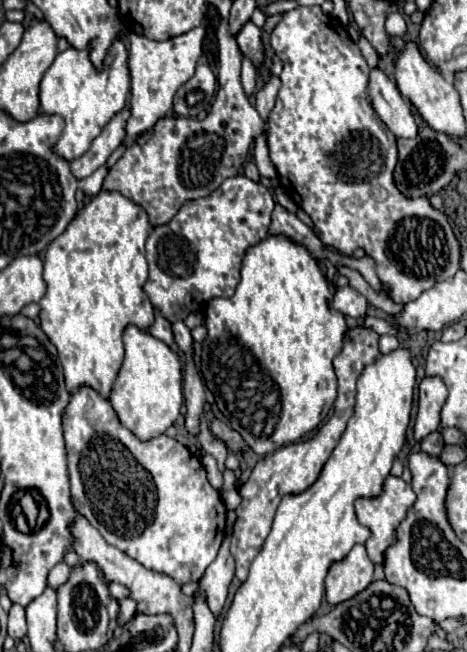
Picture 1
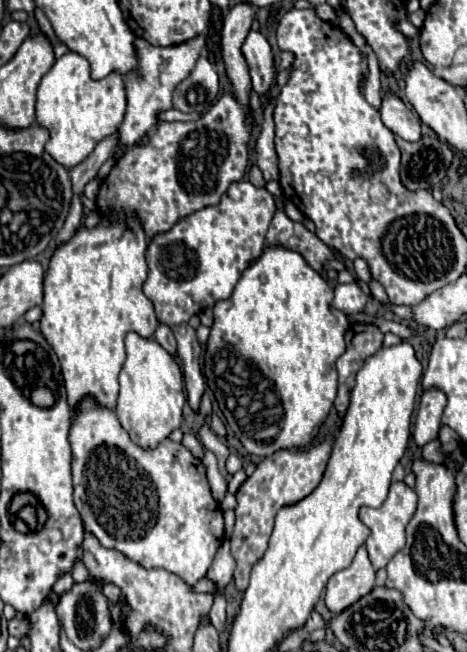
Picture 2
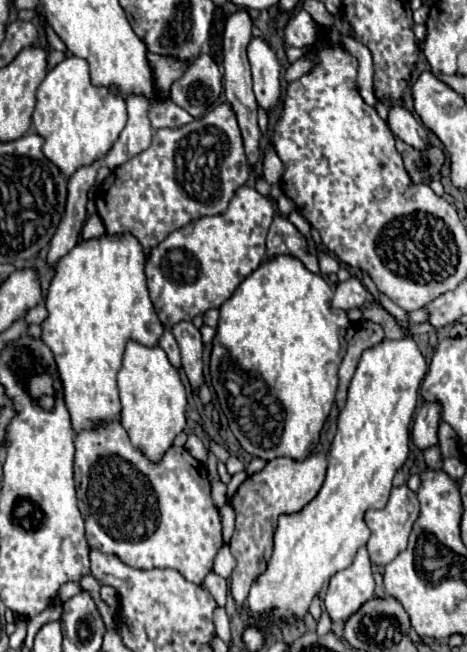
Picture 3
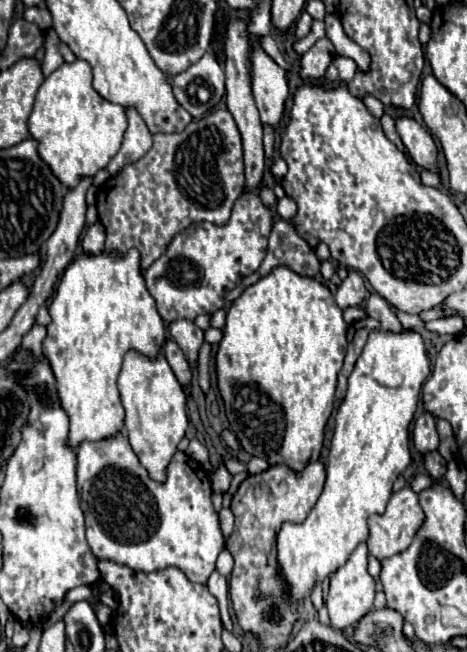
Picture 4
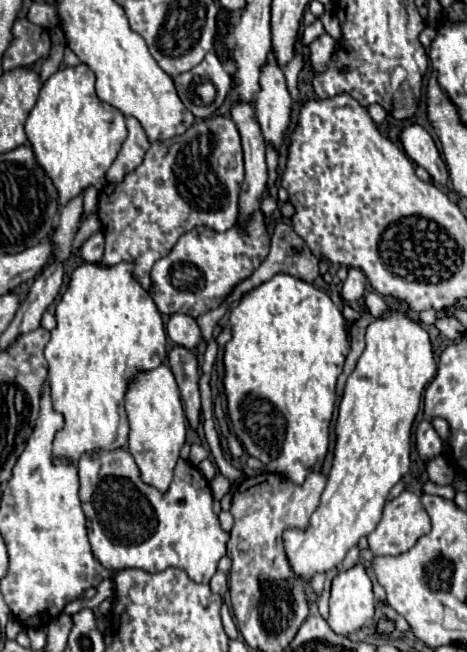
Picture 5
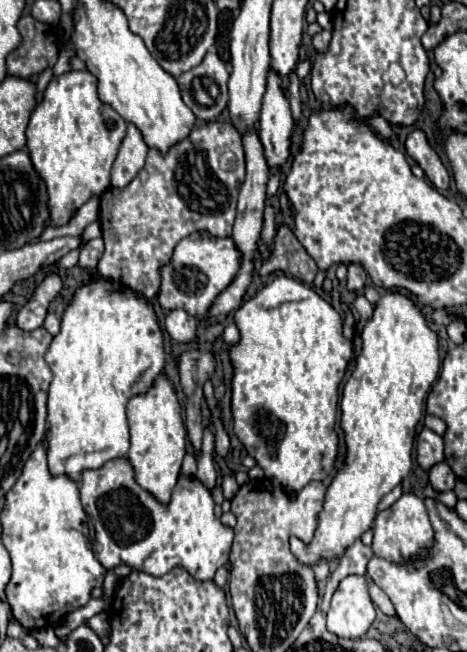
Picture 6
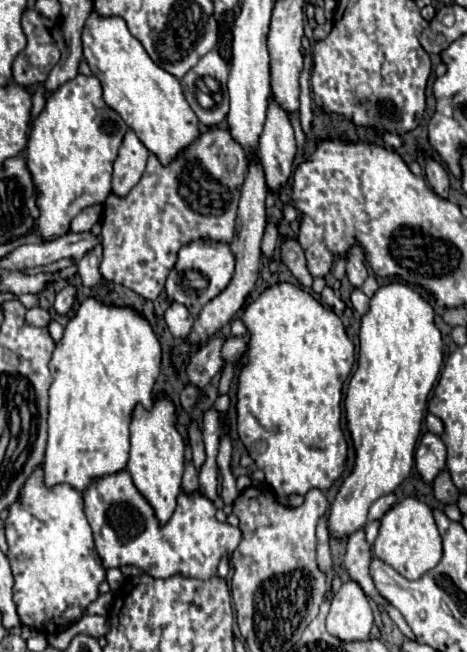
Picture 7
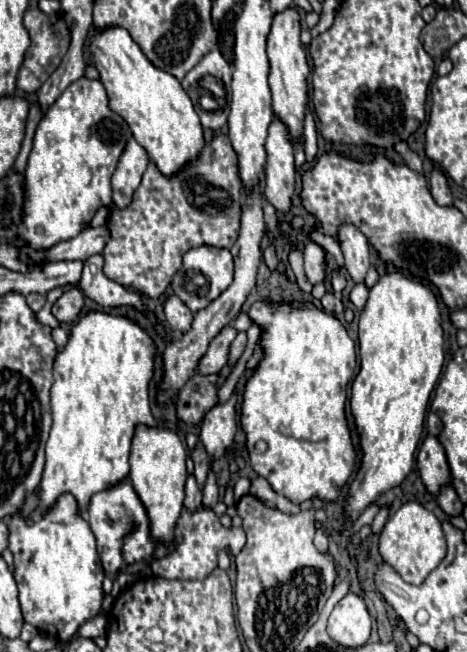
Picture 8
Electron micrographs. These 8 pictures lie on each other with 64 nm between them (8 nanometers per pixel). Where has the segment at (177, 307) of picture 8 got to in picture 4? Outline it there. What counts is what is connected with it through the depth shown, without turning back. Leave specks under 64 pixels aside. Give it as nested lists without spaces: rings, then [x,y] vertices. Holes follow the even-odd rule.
[[[188,318],[174,320],[168,326],[168,332],[170,332],[172,340],[184,350],[188,362],[196,364],[198,350],[200,350],[202,342],[204,342],[204,332],[194,324],[194,320],[188,320]]]

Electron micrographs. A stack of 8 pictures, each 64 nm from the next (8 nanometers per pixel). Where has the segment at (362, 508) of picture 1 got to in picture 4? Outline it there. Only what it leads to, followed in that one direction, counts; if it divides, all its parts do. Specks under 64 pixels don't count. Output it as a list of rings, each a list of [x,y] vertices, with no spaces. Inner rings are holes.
[[[406,486],[400,492],[392,494],[392,498],[386,506],[386,512],[382,516],[370,516],[370,520],[368,520],[368,524],[370,524],[370,538],[366,542],[368,552],[372,556],[376,556],[378,560],[404,552],[412,544],[412,538],[416,536],[420,526],[424,524],[424,518],[426,516],[422,512],[422,508],[418,504],[418,496],[416,496],[416,492],[412,492],[412,488]]]

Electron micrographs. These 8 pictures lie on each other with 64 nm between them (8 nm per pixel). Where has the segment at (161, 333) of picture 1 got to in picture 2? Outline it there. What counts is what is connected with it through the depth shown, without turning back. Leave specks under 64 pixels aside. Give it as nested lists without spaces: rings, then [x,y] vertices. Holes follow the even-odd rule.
[[[160,324],[156,334],[154,334],[154,340],[170,354],[170,356],[176,356],[176,340],[174,340],[174,334],[172,330],[166,326],[166,324]]]

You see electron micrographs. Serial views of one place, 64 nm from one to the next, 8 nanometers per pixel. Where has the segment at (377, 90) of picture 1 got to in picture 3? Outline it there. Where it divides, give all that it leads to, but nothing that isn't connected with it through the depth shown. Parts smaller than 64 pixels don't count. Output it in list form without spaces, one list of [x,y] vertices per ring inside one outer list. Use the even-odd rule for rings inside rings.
[[[394,104],[390,108],[388,126],[400,140],[404,140],[406,144],[410,144],[416,150],[426,150],[430,146],[430,140],[426,136],[424,126],[400,104]]]

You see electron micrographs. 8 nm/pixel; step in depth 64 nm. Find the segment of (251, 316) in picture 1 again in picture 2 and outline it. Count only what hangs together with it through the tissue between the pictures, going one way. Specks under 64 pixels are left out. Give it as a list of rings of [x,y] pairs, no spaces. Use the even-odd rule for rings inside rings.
[[[272,246],[242,272],[232,296],[216,302],[204,374],[230,430],[250,454],[266,458],[278,450],[308,448],[326,420],[336,398],[336,360],[346,352],[344,334],[350,324],[344,312],[332,308],[332,296],[328,282],[298,252]]]

